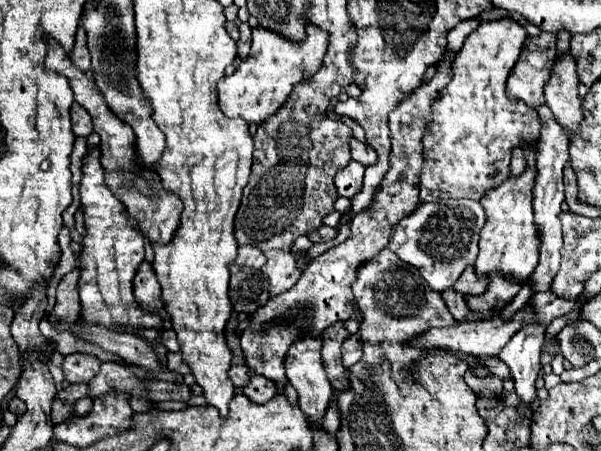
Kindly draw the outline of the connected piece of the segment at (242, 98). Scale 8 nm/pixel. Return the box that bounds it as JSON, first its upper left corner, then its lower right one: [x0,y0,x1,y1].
[217,20,329,124]

